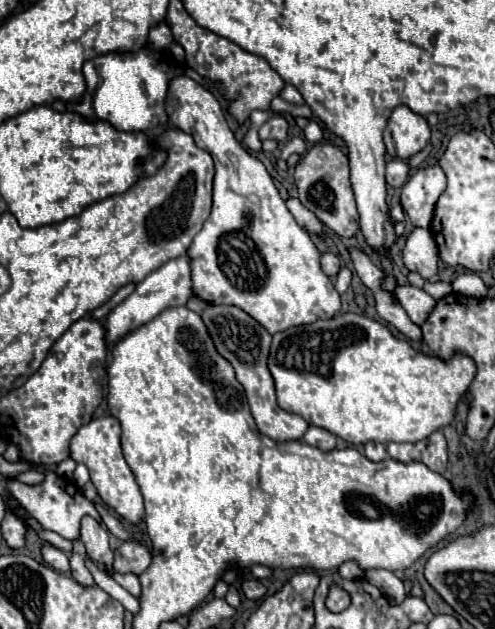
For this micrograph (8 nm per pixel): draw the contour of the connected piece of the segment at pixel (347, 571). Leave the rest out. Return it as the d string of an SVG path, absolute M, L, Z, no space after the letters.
M345 562L339 566L339 576L341 578L347 578L347 580L355 580L355 578L361 578L363 576L363 570L355 564L355 562Z

